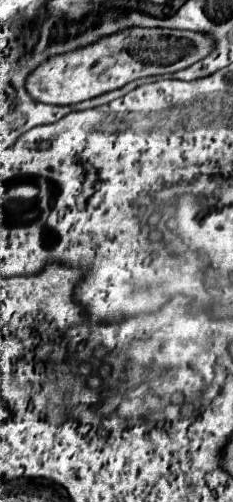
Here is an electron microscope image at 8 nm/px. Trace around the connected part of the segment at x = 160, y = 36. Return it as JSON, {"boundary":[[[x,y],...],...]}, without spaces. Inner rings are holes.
{"boundary":[[[131,27],[129,31],[119,31],[111,37],[101,39],[99,43],[47,59],[29,75],[27,91],[35,101],[41,103],[73,105],[121,89],[129,81],[141,77],[165,75],[191,67],[211,51],[211,45],[213,41],[203,33]]]}

